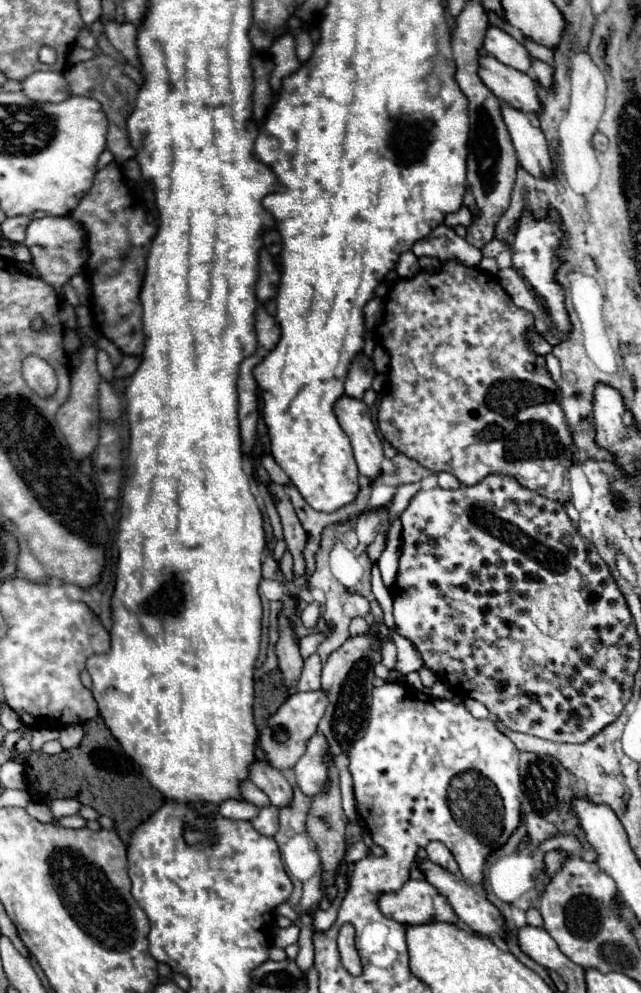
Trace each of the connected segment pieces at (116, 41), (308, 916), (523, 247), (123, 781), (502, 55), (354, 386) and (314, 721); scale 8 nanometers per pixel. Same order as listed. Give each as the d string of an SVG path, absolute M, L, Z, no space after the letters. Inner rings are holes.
M102 21L104 23L104 35L108 37L108 41L126 57L126 61L134 67L140 67L140 61L138 61L138 55L136 55L136 45L134 45L134 39L136 39L136 25L124 21L124 23L118 23L118 21Z
M304 911L300 913L300 939L298 939L298 945L300 945L300 953L296 957L296 965L300 967L302 973L306 973L312 963L314 963L314 947L312 947L312 911Z
M526 211L520 219L520 255L514 253L512 257L514 257L514 263L520 265L520 275L532 287L534 295L544 299L552 325L554 325L554 333L566 335L570 331L570 321L568 321L568 313L564 307L564 289L554 281L554 273L558 267L554 249L560 245L560 239L562 239L562 231L558 229L558 217L554 211L550 211L550 217L544 221L536 221L532 213Z
M100 717L86 721L84 731L86 735L82 743L74 749L62 751L60 755L44 755L40 751L34 751L26 761L26 771L24 771L26 783L32 793L44 797L42 801L78 799L82 805L90 805L92 809L96 809L100 815L114 819L122 841L128 843L128 837L136 829L138 821L142 823L144 819L148 819L148 815L158 811L164 803L164 797L160 791L156 791L156 809L154 809L154 787L148 783L146 777L134 775L132 761L124 757L120 743L110 735ZM108 801L110 801L110 811L108 811Z
M488 27L486 37L484 37L484 49L492 57L502 61L504 65L510 65L518 71L526 73L532 65L532 61L528 57L528 51L522 47L522 43L518 43L514 37L510 37L500 27Z
M358 353L358 359L352 361L352 365L348 369L348 375L346 375L346 381L344 381L346 395L362 399L364 391L372 387L374 377L376 377L376 369L374 369L372 359L364 353Z
M322 691L294 693L280 705L280 709L268 719L268 725L260 729L260 735L256 739L256 747L260 747L266 753L266 761L272 767L290 769L296 765L296 759L306 751L308 741L316 733L318 721L322 719L326 705L328 705L328 699Z

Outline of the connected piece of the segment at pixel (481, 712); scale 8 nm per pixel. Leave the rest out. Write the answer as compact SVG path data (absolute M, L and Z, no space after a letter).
M466 699L466 701L464 701L464 705L466 705L466 709L468 709L476 719L486 719L486 717L490 717L488 709L486 709L482 703L474 701L474 699Z

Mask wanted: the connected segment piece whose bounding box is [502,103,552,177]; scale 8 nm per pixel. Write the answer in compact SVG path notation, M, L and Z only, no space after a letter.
M502 103L502 117L512 137L518 163L536 177L552 175L552 161L542 129L534 127L524 111L508 103Z

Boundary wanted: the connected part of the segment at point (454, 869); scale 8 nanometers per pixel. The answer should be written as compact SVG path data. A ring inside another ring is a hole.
M430 841L430 843L426 845L426 853L428 853L428 859L430 859L432 863L438 863L440 867L448 869L450 873L458 873L458 865L456 865L452 853L448 851L448 847L446 847L444 843L440 843L440 841Z

